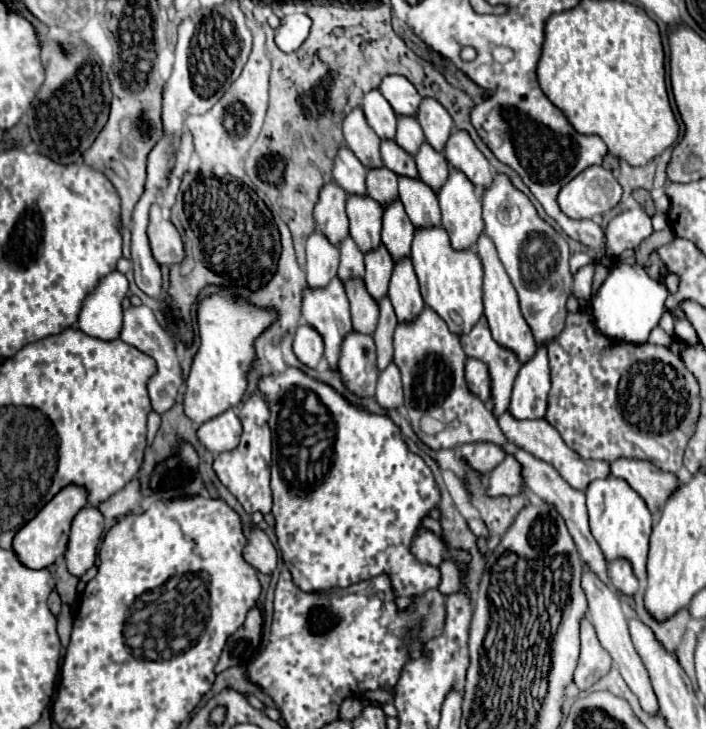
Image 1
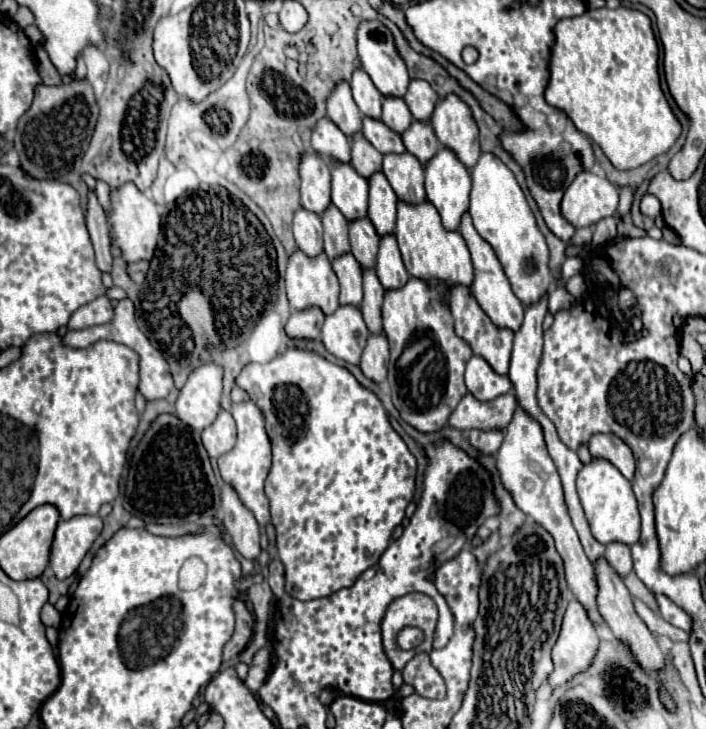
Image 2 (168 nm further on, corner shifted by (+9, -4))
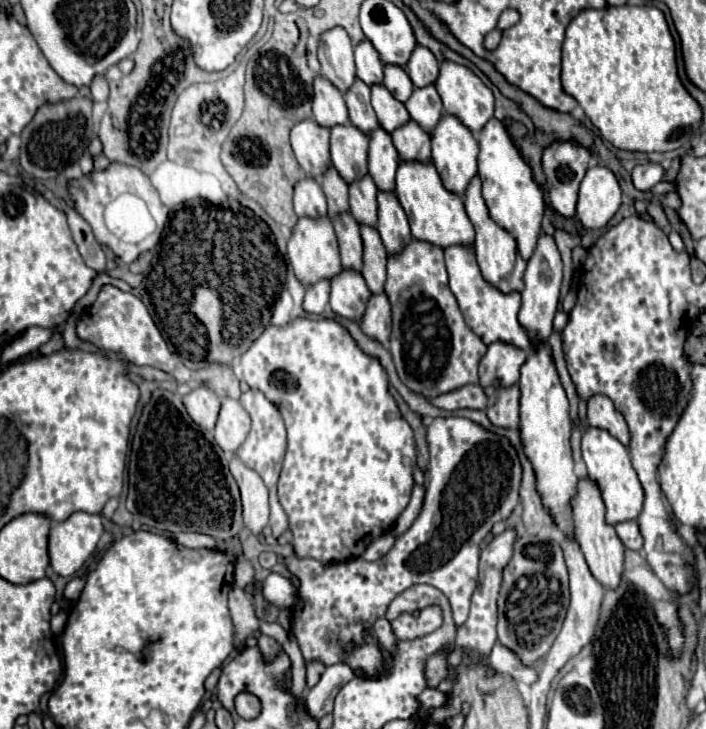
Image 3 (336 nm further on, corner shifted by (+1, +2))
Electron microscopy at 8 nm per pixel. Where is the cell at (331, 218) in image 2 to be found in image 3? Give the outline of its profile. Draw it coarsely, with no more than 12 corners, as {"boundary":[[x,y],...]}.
{"boundary":[[334,167],[320,177],[328,219],[348,213],[348,185]]}

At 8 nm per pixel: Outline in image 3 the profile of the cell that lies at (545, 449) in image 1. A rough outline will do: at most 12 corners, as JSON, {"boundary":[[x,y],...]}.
{"boundary":[[464,385],[436,397],[446,411],[484,411],[488,395],[480,385]]}

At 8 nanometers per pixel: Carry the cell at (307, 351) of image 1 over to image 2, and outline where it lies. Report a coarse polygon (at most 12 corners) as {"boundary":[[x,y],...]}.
{"boundary":[[318,307],[292,311],[290,337],[320,337],[324,313]]}

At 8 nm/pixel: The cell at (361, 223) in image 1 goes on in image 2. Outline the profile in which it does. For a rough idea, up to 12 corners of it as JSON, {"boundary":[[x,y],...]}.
{"boundary":[[332,159],[332,203],[352,221],[368,211],[368,179]]}

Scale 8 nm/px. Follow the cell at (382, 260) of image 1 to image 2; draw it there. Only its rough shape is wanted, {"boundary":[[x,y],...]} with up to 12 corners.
{"boundary":[[368,217],[350,225],[352,255],[374,267],[380,235]]}

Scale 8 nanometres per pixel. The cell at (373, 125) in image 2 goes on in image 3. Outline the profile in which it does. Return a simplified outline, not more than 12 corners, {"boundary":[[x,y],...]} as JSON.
{"boundary":[[384,85],[372,87],[378,123],[392,133],[410,121]]}

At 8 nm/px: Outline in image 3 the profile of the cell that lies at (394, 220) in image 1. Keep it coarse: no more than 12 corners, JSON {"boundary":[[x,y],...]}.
{"boundary":[[378,127],[370,135],[368,169],[380,191],[396,189],[398,153]]}

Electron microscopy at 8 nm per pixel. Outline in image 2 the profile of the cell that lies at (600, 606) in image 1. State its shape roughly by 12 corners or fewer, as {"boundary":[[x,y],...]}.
{"boundary":[[520,405],[496,453],[514,503],[552,535],[572,595],[596,611],[542,425]]}

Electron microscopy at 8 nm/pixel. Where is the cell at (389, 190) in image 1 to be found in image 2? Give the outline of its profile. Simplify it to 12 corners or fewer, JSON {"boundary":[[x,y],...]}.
{"boundary":[[362,131],[350,137],[352,165],[368,177],[380,167],[380,151]]}

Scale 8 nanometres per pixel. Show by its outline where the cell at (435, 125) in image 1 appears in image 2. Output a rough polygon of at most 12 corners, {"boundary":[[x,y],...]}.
{"boundary":[[410,79],[404,101],[412,117],[428,119],[436,91],[424,79]]}

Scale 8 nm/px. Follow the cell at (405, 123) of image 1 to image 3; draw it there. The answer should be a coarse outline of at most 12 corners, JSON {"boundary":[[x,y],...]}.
{"boundary":[[384,67],[384,87],[406,103],[412,81],[402,67]]}

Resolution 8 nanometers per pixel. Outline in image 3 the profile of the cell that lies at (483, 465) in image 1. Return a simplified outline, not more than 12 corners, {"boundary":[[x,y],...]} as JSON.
{"boundary":[[518,385],[486,409],[494,427],[518,429]]}

